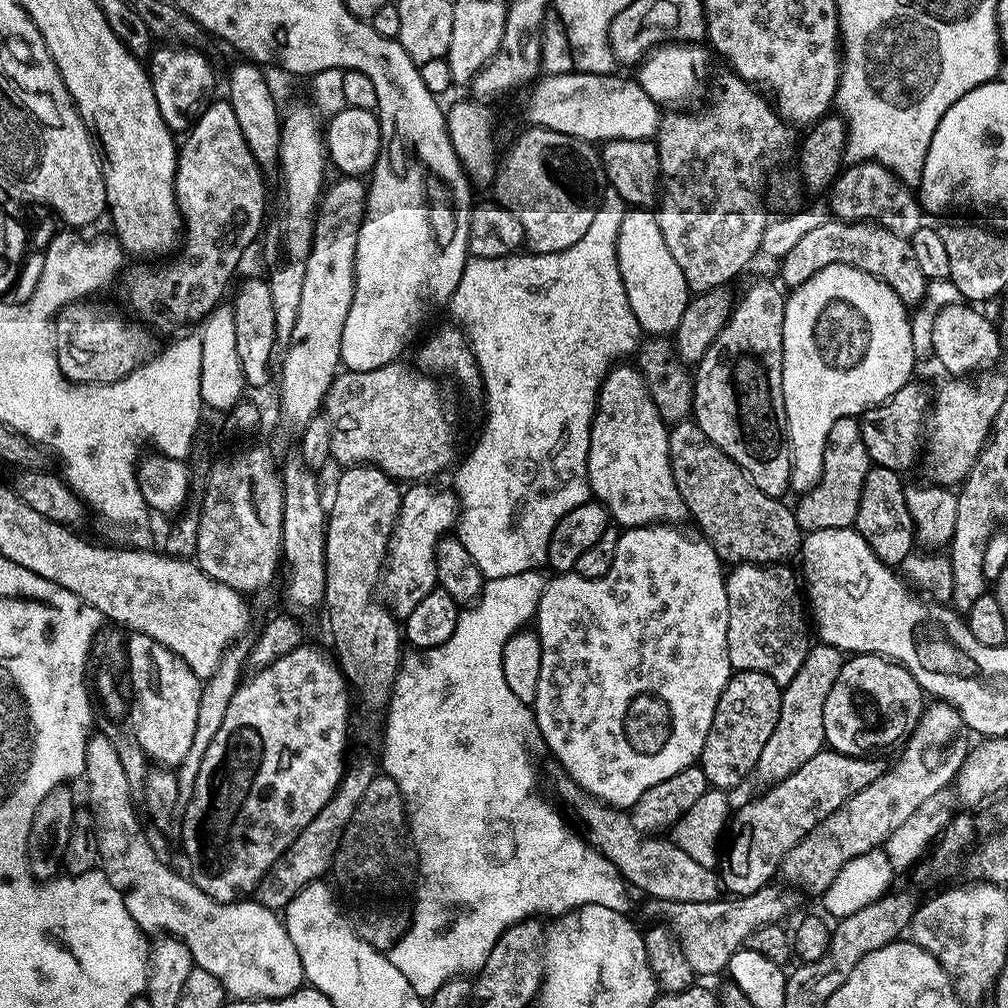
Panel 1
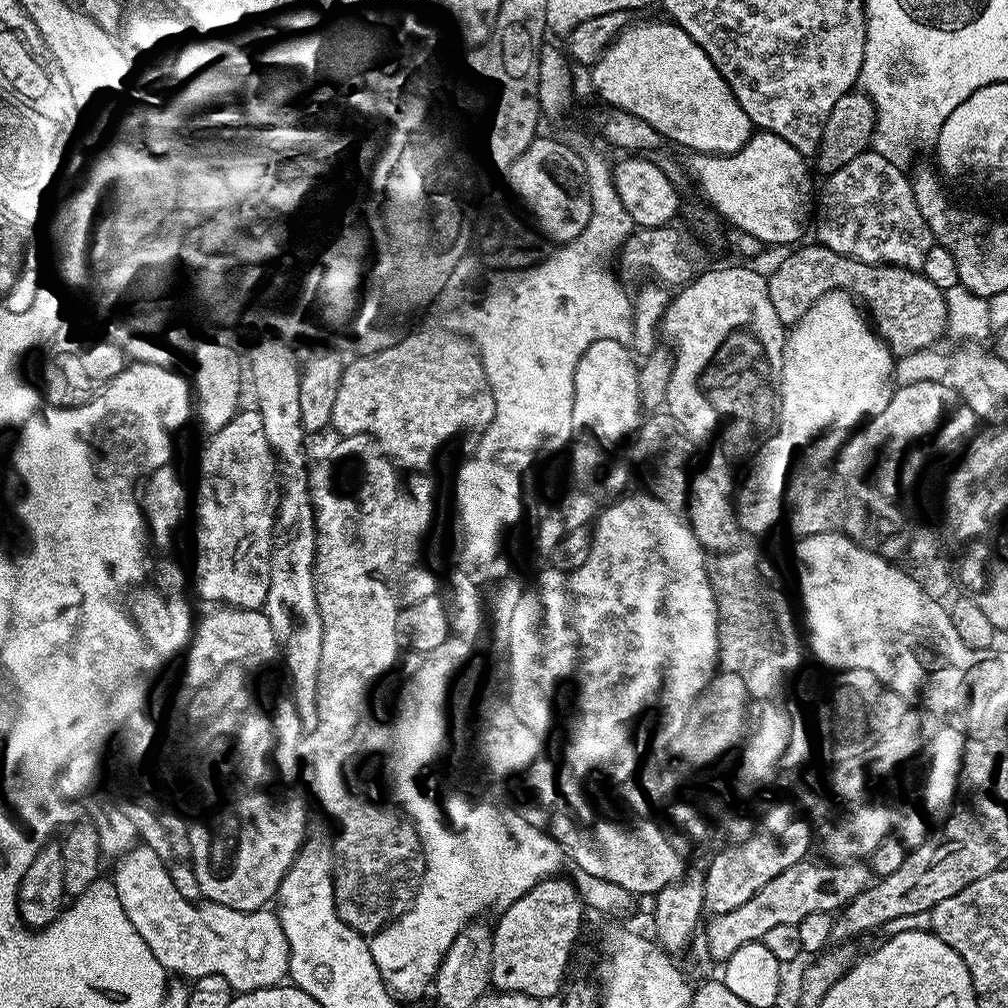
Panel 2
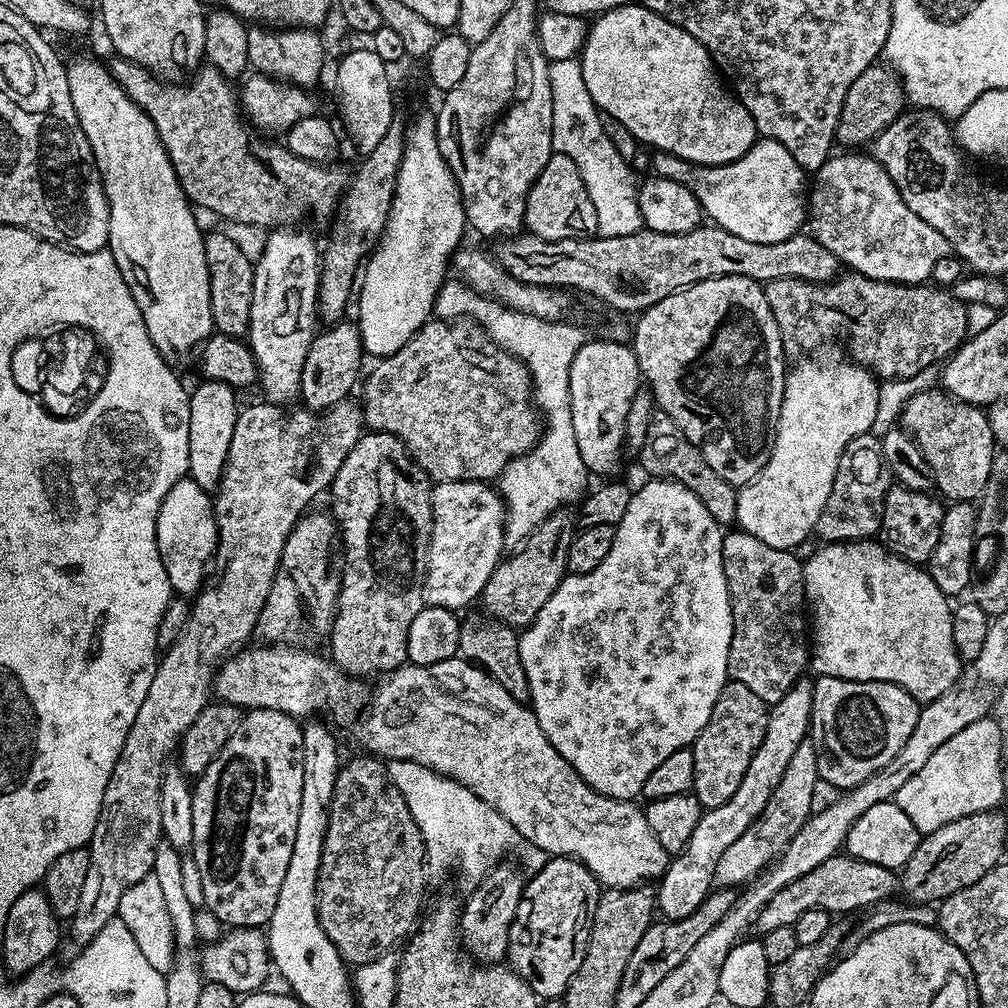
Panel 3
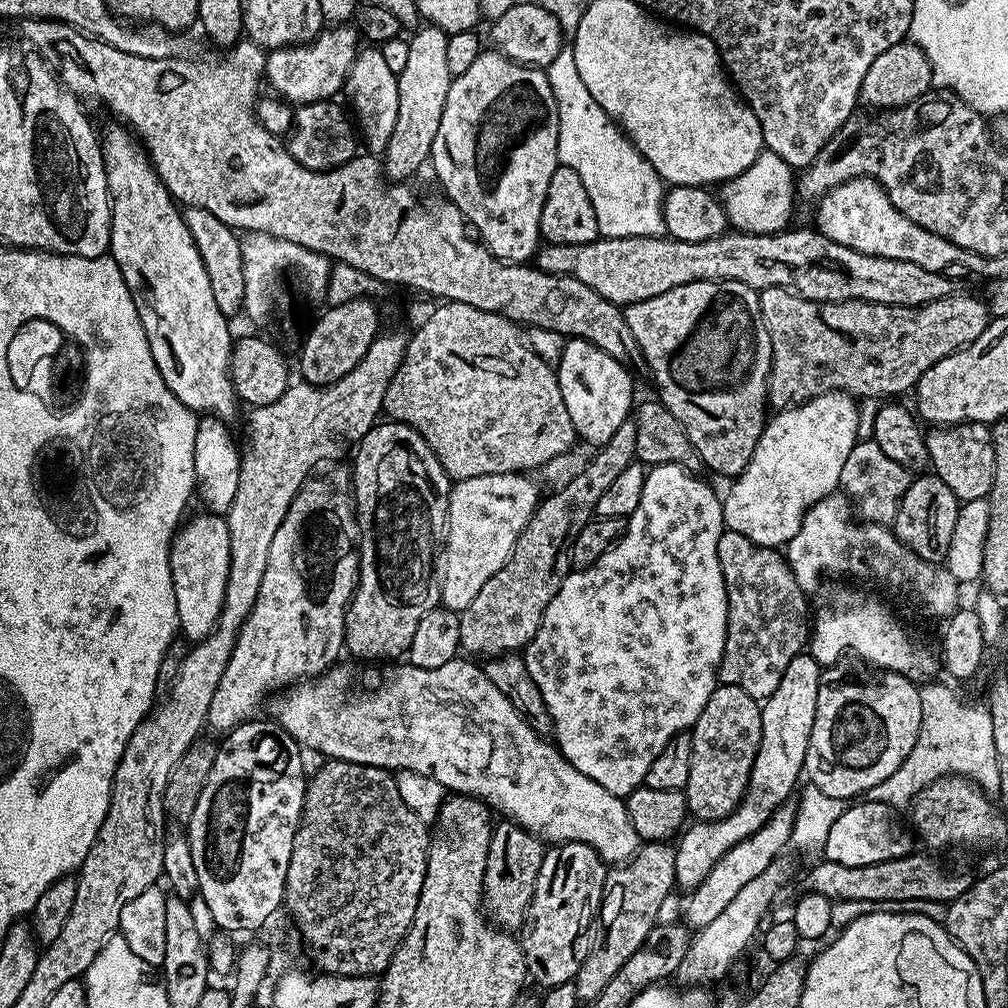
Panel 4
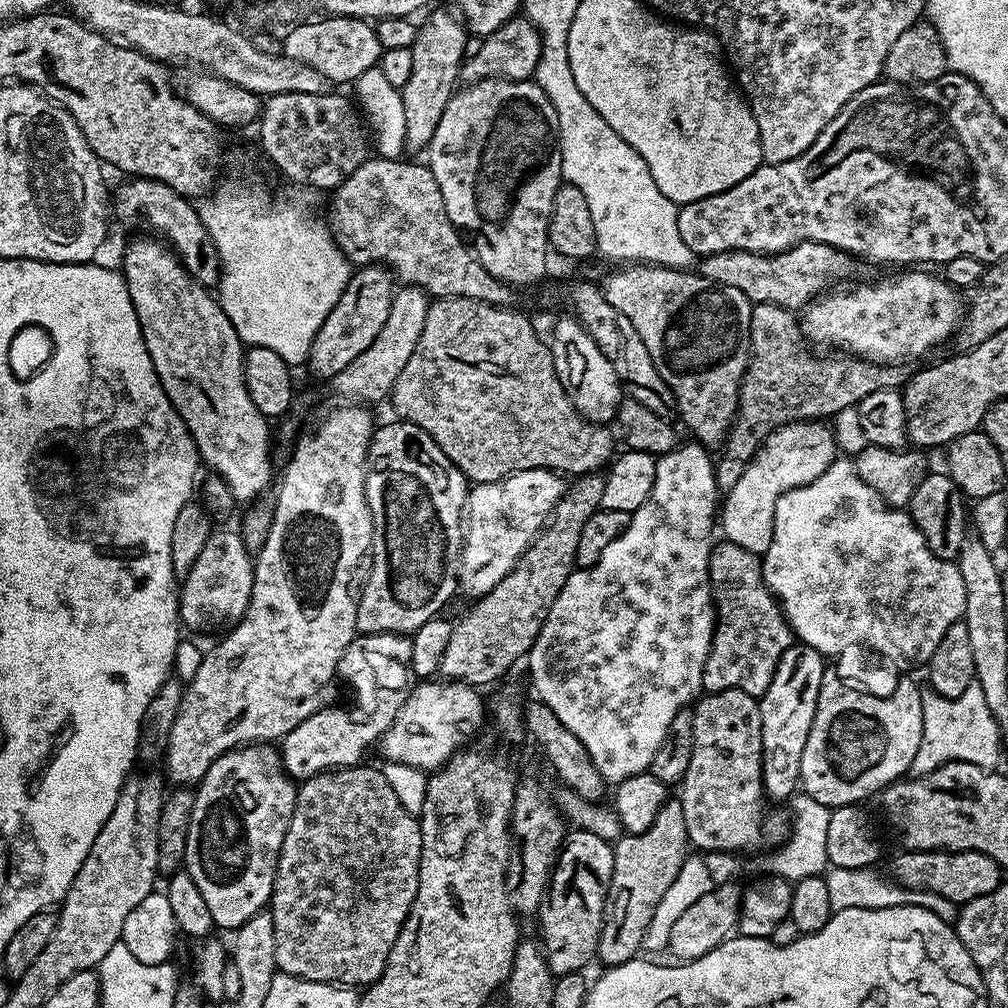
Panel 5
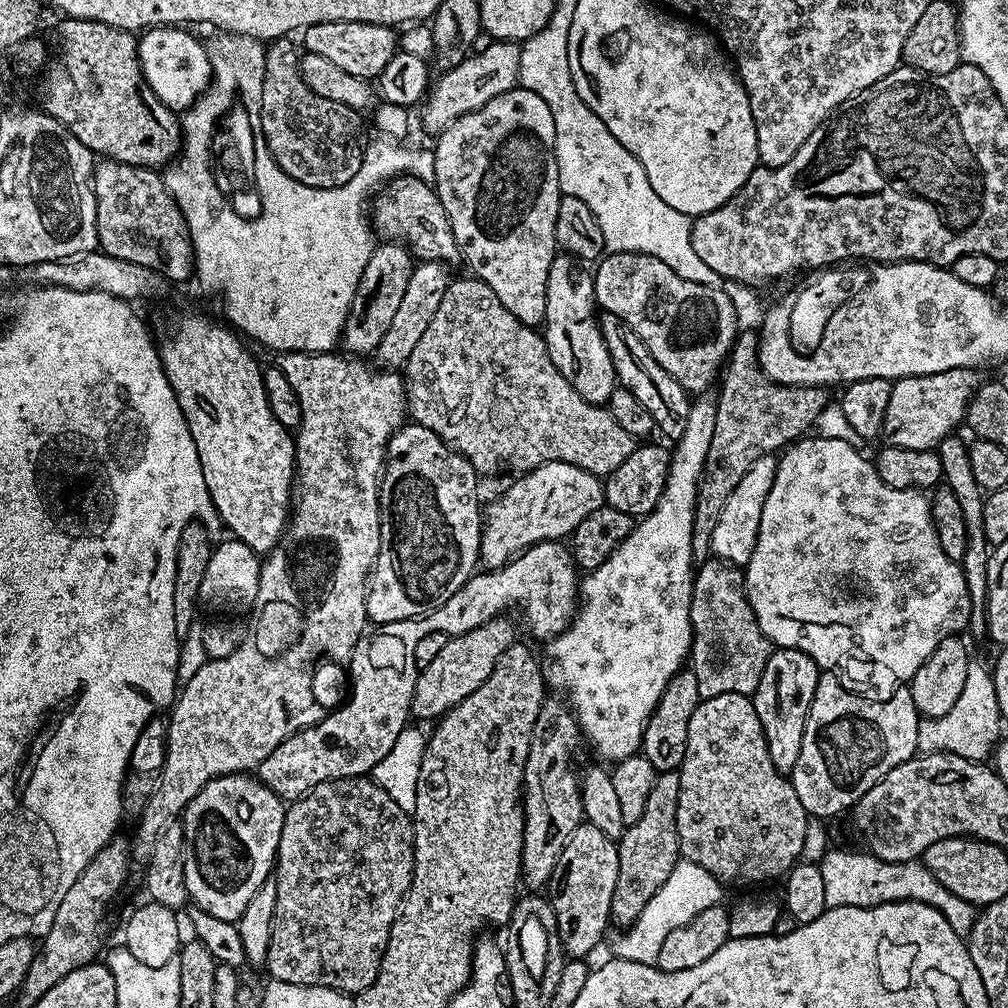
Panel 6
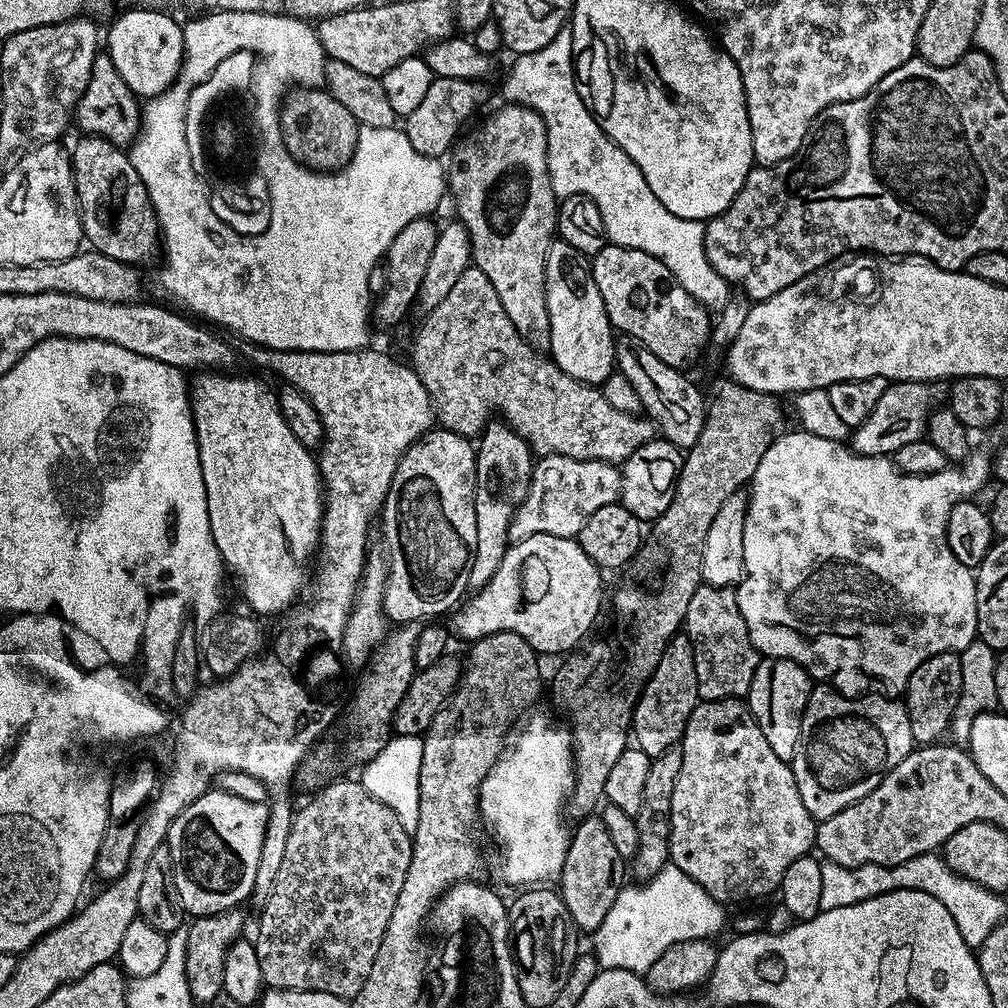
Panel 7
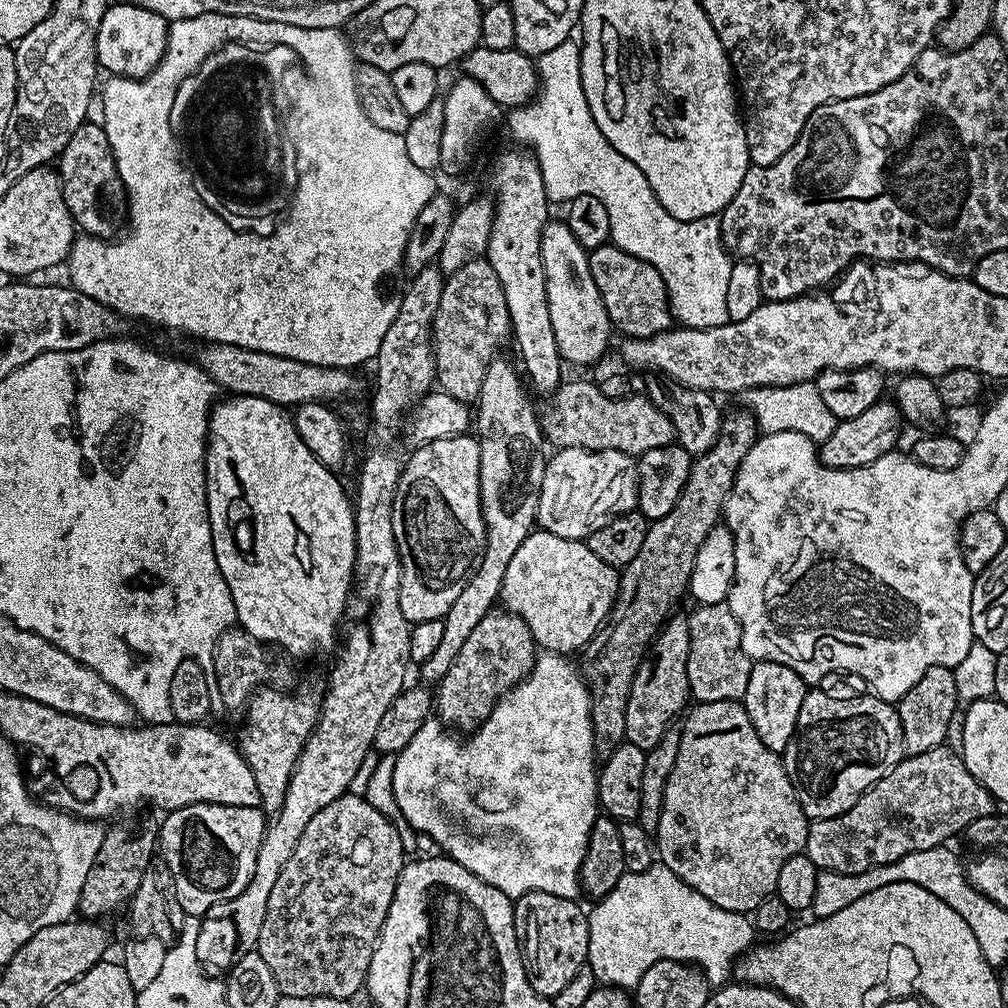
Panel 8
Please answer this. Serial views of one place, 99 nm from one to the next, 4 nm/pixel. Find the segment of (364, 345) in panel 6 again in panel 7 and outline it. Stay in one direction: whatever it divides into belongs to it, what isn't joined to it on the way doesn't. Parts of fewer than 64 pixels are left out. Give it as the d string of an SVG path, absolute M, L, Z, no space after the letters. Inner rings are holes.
M420 216L414 222L402 226L398 230L398 238L390 242L388 254L382 261L382 272L384 268L384 293L380 297L375 297L370 308L370 316L380 328L392 328L395 324L400 324L408 316L408 311L414 308L420 295L420 287L426 276L426 266L430 262L430 254L434 251L434 242L438 224L435 219L427 216Z

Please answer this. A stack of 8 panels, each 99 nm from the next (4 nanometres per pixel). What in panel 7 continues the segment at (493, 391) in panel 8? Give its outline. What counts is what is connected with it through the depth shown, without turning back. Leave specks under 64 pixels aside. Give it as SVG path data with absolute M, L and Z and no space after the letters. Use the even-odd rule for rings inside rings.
M493 418L478 437L476 450L476 493L474 494L474 522L478 522L478 546L474 550L474 562L470 566L469 589L486 586L494 578L502 558L509 546L508 531L516 511L522 506L530 490L534 453L532 448L518 433L504 423Z

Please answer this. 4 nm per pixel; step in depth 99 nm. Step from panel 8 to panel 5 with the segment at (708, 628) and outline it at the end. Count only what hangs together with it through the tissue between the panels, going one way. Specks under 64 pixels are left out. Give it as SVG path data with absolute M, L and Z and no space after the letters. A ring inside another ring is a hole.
M721 539L713 543L708 569L712 602L716 606L716 629L702 670L703 691L737 688L759 698L764 695L766 686L770 686L770 678L774 678L782 654L786 654L794 642L792 627L766 586L762 560L757 553L742 550L742 546Z

